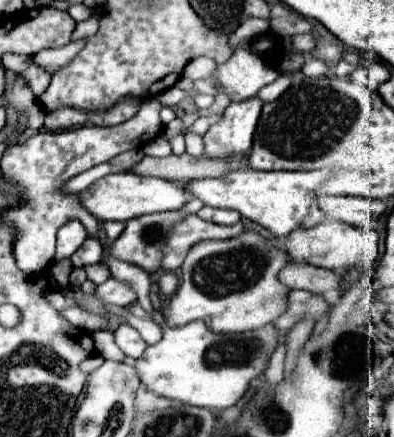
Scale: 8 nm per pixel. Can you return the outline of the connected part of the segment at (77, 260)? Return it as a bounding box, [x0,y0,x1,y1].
[72,238,103,268]

